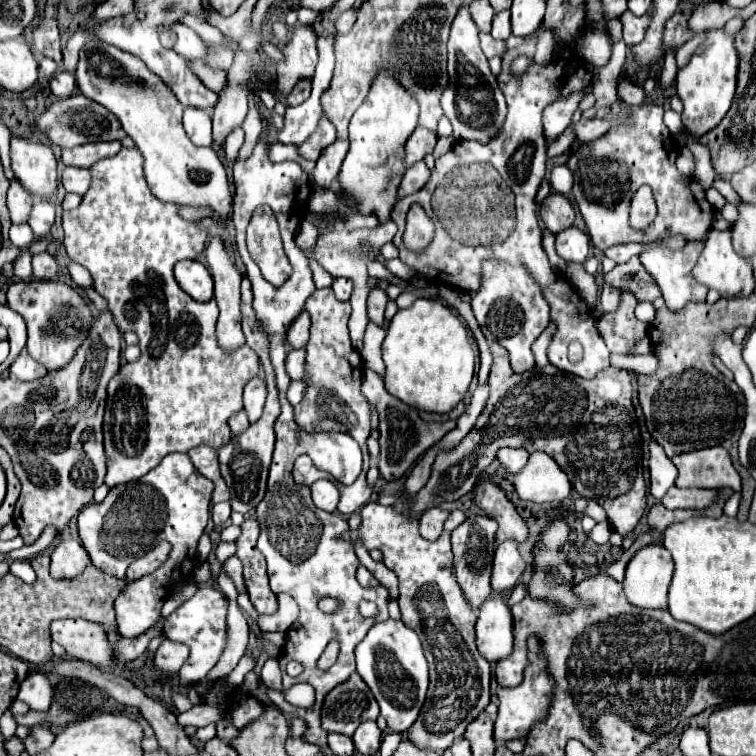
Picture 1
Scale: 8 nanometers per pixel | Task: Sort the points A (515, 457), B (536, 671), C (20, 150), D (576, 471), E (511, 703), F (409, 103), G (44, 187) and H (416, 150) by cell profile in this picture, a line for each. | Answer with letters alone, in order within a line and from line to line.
A
B E
C G
D
F
H

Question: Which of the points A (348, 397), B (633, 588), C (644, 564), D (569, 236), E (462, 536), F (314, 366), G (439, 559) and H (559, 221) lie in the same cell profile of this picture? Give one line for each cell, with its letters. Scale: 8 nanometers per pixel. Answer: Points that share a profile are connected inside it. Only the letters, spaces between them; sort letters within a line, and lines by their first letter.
A F
B C
D
E
G
H

